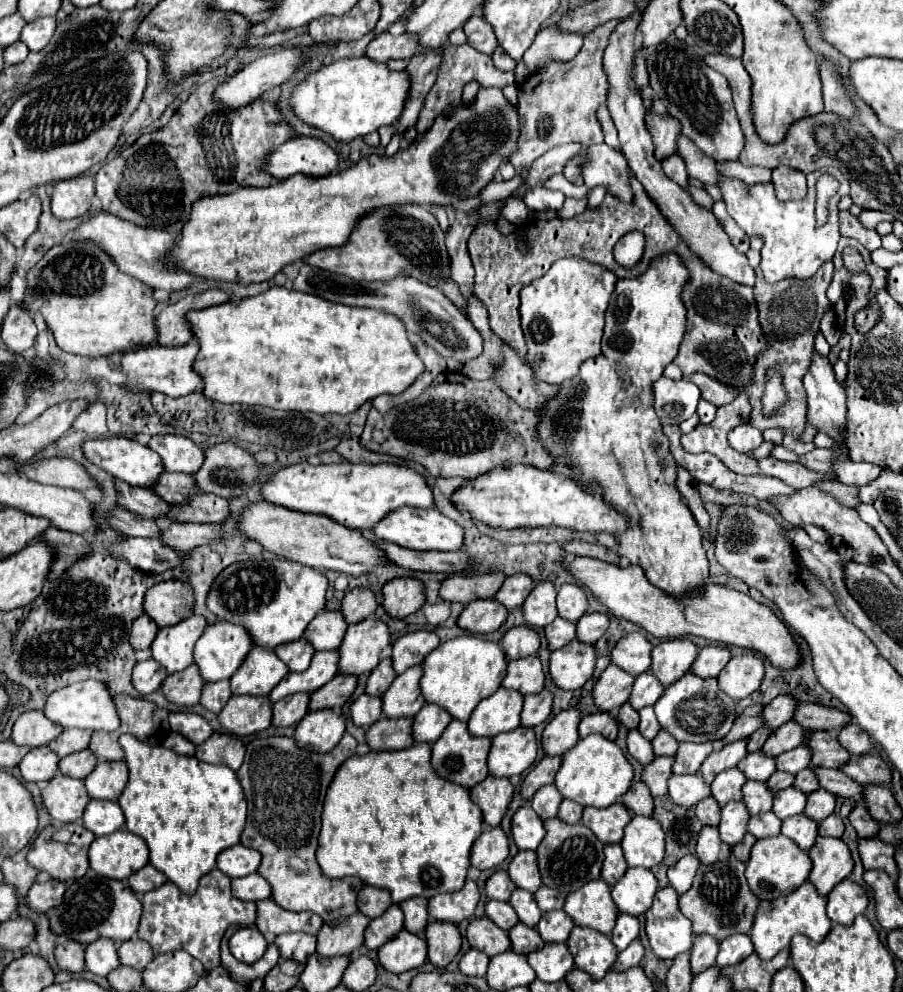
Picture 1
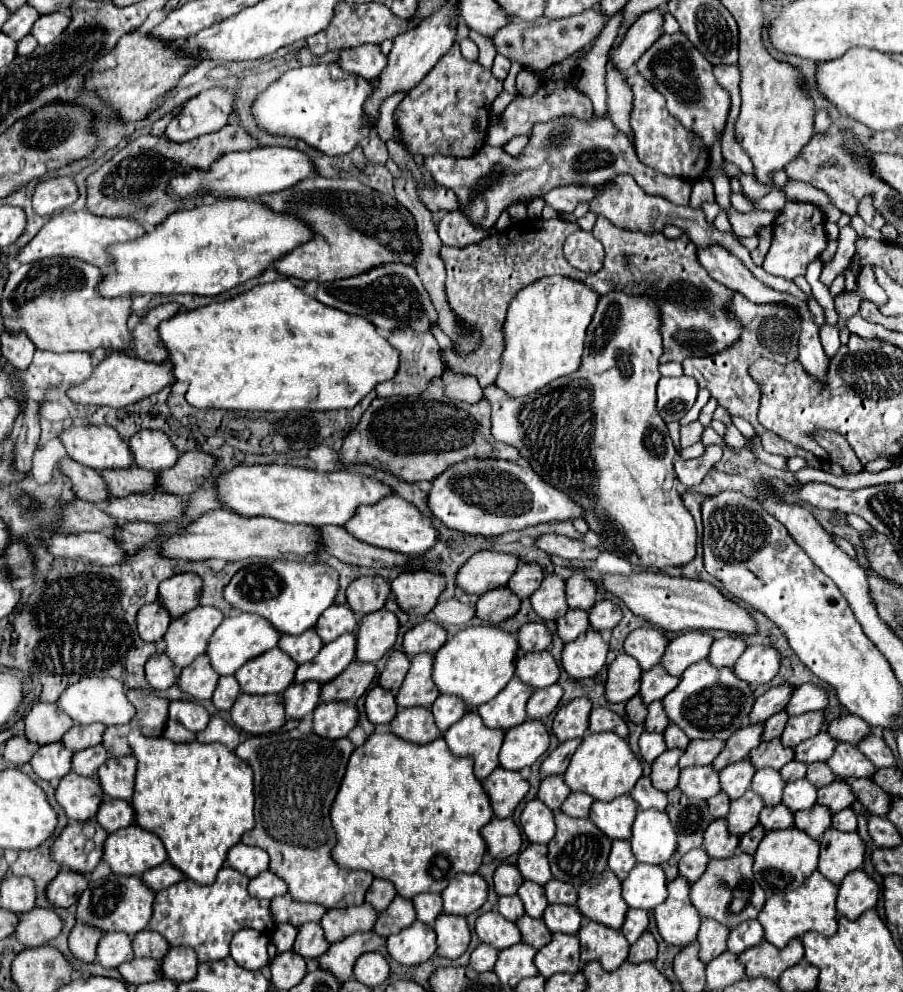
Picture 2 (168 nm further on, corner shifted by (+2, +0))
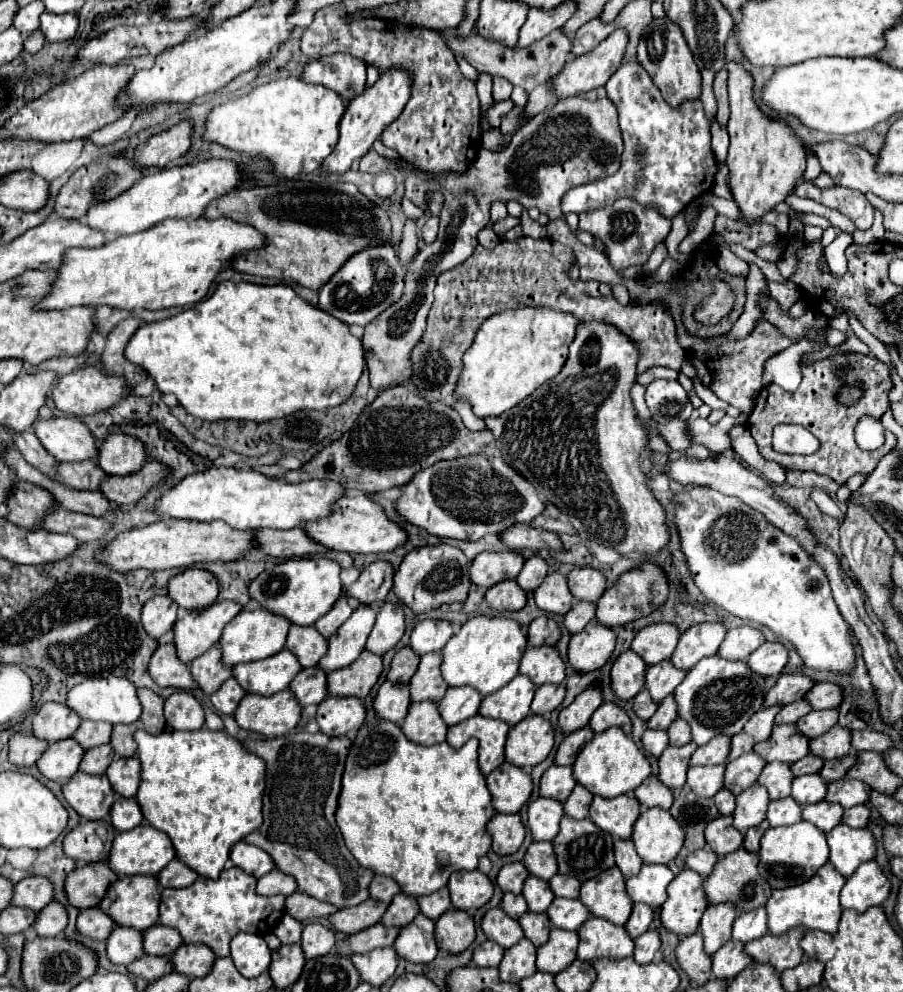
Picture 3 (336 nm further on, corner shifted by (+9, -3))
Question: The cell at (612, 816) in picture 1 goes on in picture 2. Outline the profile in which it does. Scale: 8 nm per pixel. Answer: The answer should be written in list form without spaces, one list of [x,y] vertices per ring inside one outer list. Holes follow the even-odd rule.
[[[625,796],[613,802],[593,802],[589,818],[601,832],[609,834],[611,840],[629,840],[635,814],[637,804],[631,796]]]

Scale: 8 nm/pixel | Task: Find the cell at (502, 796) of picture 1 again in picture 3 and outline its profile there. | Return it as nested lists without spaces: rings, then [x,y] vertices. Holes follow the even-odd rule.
[[[502,763],[494,773],[486,775],[496,813],[518,813],[532,793],[532,779],[520,767]]]

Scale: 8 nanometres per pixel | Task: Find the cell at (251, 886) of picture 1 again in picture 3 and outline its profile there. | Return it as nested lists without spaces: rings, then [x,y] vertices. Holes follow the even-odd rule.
[[[272,869],[264,877],[260,877],[256,883],[256,893],[260,893],[262,896],[284,895],[284,897],[288,897],[295,891],[296,881],[278,869]]]

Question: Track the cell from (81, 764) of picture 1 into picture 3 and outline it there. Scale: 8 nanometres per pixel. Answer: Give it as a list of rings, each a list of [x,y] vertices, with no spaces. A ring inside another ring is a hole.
[[[100,745],[100,747],[92,747],[84,753],[82,761],[80,761],[80,771],[90,773],[90,775],[102,775],[106,771],[106,767],[112,763],[114,759],[114,751],[110,749],[110,745]]]

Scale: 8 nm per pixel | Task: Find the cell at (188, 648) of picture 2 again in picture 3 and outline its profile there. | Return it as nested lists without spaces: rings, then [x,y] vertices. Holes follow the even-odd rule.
[[[234,601],[214,603],[206,609],[188,611],[174,623],[174,645],[182,663],[192,663],[218,643],[224,625],[240,611]]]

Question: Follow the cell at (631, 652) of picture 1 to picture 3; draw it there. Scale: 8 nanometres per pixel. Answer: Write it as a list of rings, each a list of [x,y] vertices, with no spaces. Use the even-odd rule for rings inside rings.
[[[654,623],[654,625],[646,625],[642,627],[630,649],[634,653],[638,653],[646,665],[656,665],[660,661],[666,661],[672,651],[676,649],[676,643],[678,643],[678,629],[676,625],[670,625],[670,623]]]

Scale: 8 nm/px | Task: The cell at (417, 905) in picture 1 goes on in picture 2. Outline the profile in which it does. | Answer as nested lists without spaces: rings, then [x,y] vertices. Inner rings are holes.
[[[419,894],[413,898],[413,904],[417,910],[417,920],[433,926],[435,918],[441,914],[441,894]]]

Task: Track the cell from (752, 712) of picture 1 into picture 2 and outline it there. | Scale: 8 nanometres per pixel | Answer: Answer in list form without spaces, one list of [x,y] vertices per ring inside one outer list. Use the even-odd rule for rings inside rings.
[[[781,684],[781,686],[769,688],[763,696],[757,698],[757,702],[749,714],[749,720],[751,722],[765,722],[767,718],[771,718],[779,710],[783,710],[787,706],[789,698],[793,696],[793,690],[795,690],[795,686],[791,686],[791,684]]]

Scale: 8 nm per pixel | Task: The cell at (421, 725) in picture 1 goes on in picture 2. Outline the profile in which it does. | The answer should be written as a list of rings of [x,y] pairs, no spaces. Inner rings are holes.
[[[439,696],[433,706],[433,716],[435,716],[435,722],[437,722],[437,728],[441,732],[445,732],[451,724],[455,724],[457,720],[463,718],[463,714],[467,712],[465,710],[465,702],[461,702],[461,698],[453,698],[453,696]]]

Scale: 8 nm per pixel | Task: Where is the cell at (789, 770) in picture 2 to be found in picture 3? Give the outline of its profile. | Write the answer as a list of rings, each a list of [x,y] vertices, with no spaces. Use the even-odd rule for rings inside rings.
[[[802,757],[800,761],[796,761],[796,763],[792,763],[792,773],[794,773],[794,777],[800,777],[800,775],[810,775],[810,773],[818,773],[818,769],[824,765],[824,761],[822,759],[818,759],[818,757]]]

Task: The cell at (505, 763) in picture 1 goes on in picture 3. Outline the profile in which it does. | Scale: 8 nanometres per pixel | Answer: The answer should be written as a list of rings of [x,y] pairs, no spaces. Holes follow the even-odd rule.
[[[528,715],[508,733],[504,757],[516,767],[534,767],[542,763],[554,745],[554,727],[540,715]]]

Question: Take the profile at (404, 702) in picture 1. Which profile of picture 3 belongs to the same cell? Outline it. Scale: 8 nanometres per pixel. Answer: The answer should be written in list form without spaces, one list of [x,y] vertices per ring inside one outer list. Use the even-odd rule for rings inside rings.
[[[428,653],[428,655],[420,657],[418,669],[410,679],[412,703],[420,703],[420,701],[438,703],[442,699],[448,685],[442,681],[442,677],[438,673],[440,661],[442,661],[442,655],[438,655],[438,653]]]

